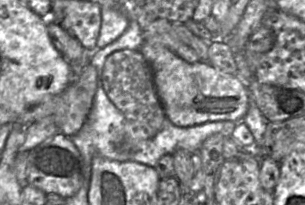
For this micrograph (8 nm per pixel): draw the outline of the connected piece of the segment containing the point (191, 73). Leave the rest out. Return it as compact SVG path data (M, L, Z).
M145 40L140 51L152 65L165 114L174 125L187 127L210 121L243 121L250 104L249 86L209 61L186 61L169 48Z

